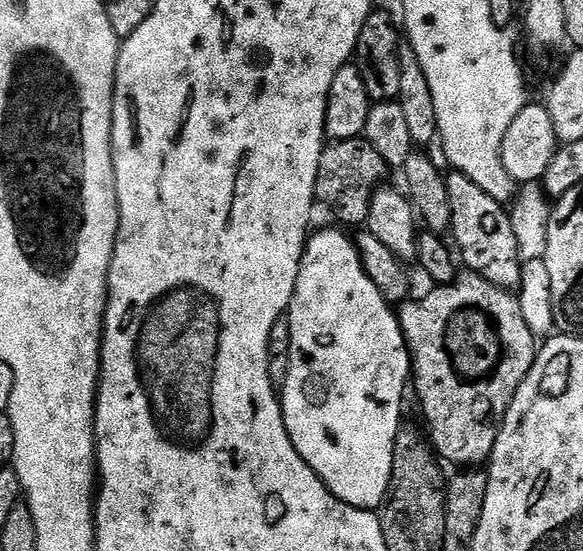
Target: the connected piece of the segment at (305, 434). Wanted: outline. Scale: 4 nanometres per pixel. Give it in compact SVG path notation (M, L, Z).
M320 231L311 236L308 246L304 248L304 260L300 262L298 281L294 289L292 304L289 305L286 318L290 325L290 341L292 354L288 356L288 373L284 376L282 388L282 406L284 408L284 424L290 433L290 441L294 449L314 469L314 473L346 505L357 507L363 511L376 511L388 498L388 487L392 483L392 466L394 465L394 445L396 434L402 426L400 410L404 407L404 386L409 386L412 373L412 354L408 351L408 343L400 328L400 320L393 304L387 303L366 273L360 260L360 250L356 248L353 236L343 235L340 231Z

